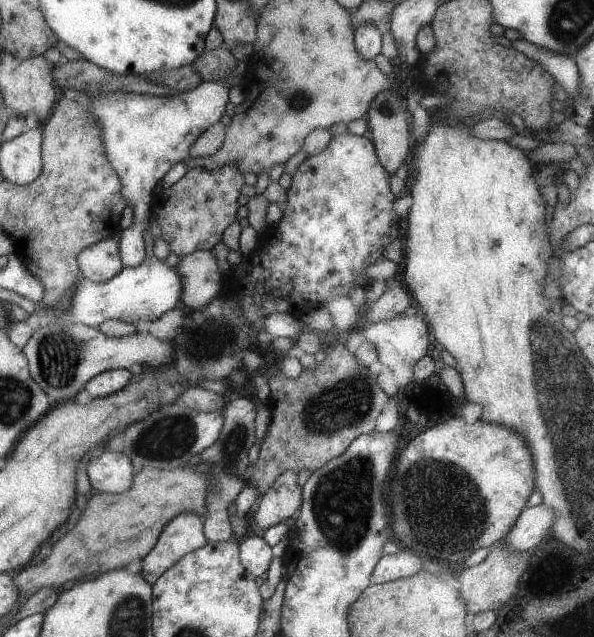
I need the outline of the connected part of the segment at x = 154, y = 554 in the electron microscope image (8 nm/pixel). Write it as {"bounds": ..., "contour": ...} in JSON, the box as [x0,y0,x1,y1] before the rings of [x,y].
{"bounds":[140,512,208,584],"contour":[[[189,512],[176,515],[165,524],[155,545],[141,559],[140,574],[150,584],[184,555],[208,542],[204,536],[202,521],[202,518]]]}

